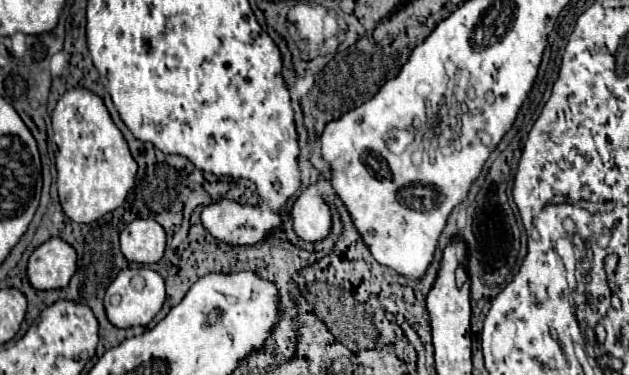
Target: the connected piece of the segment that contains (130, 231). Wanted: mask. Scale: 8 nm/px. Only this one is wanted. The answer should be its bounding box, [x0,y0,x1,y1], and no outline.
[121,219,165,265]

